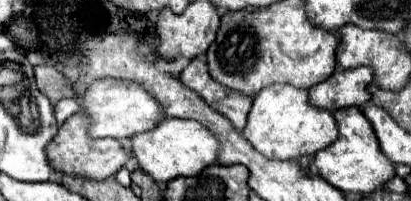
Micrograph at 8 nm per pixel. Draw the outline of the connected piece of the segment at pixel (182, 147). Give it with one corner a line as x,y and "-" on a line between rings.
162,119
152,131
132,137
128,149
138,159
144,173
158,183
168,183
176,177
198,175
204,167
216,163
218,139
204,125
198,125
198,121

